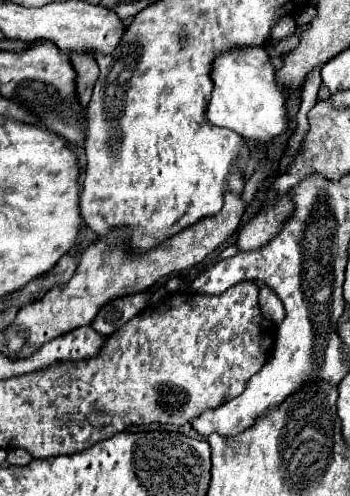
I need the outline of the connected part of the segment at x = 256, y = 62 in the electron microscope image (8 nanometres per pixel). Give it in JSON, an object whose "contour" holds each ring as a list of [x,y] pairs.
{"contour":[[[260,46],[230,48],[218,54],[212,62],[210,78],[214,82],[208,120],[216,126],[234,130],[250,140],[252,146],[264,146],[278,138],[288,128],[286,96],[274,78],[276,68],[270,64],[270,56]]]}

